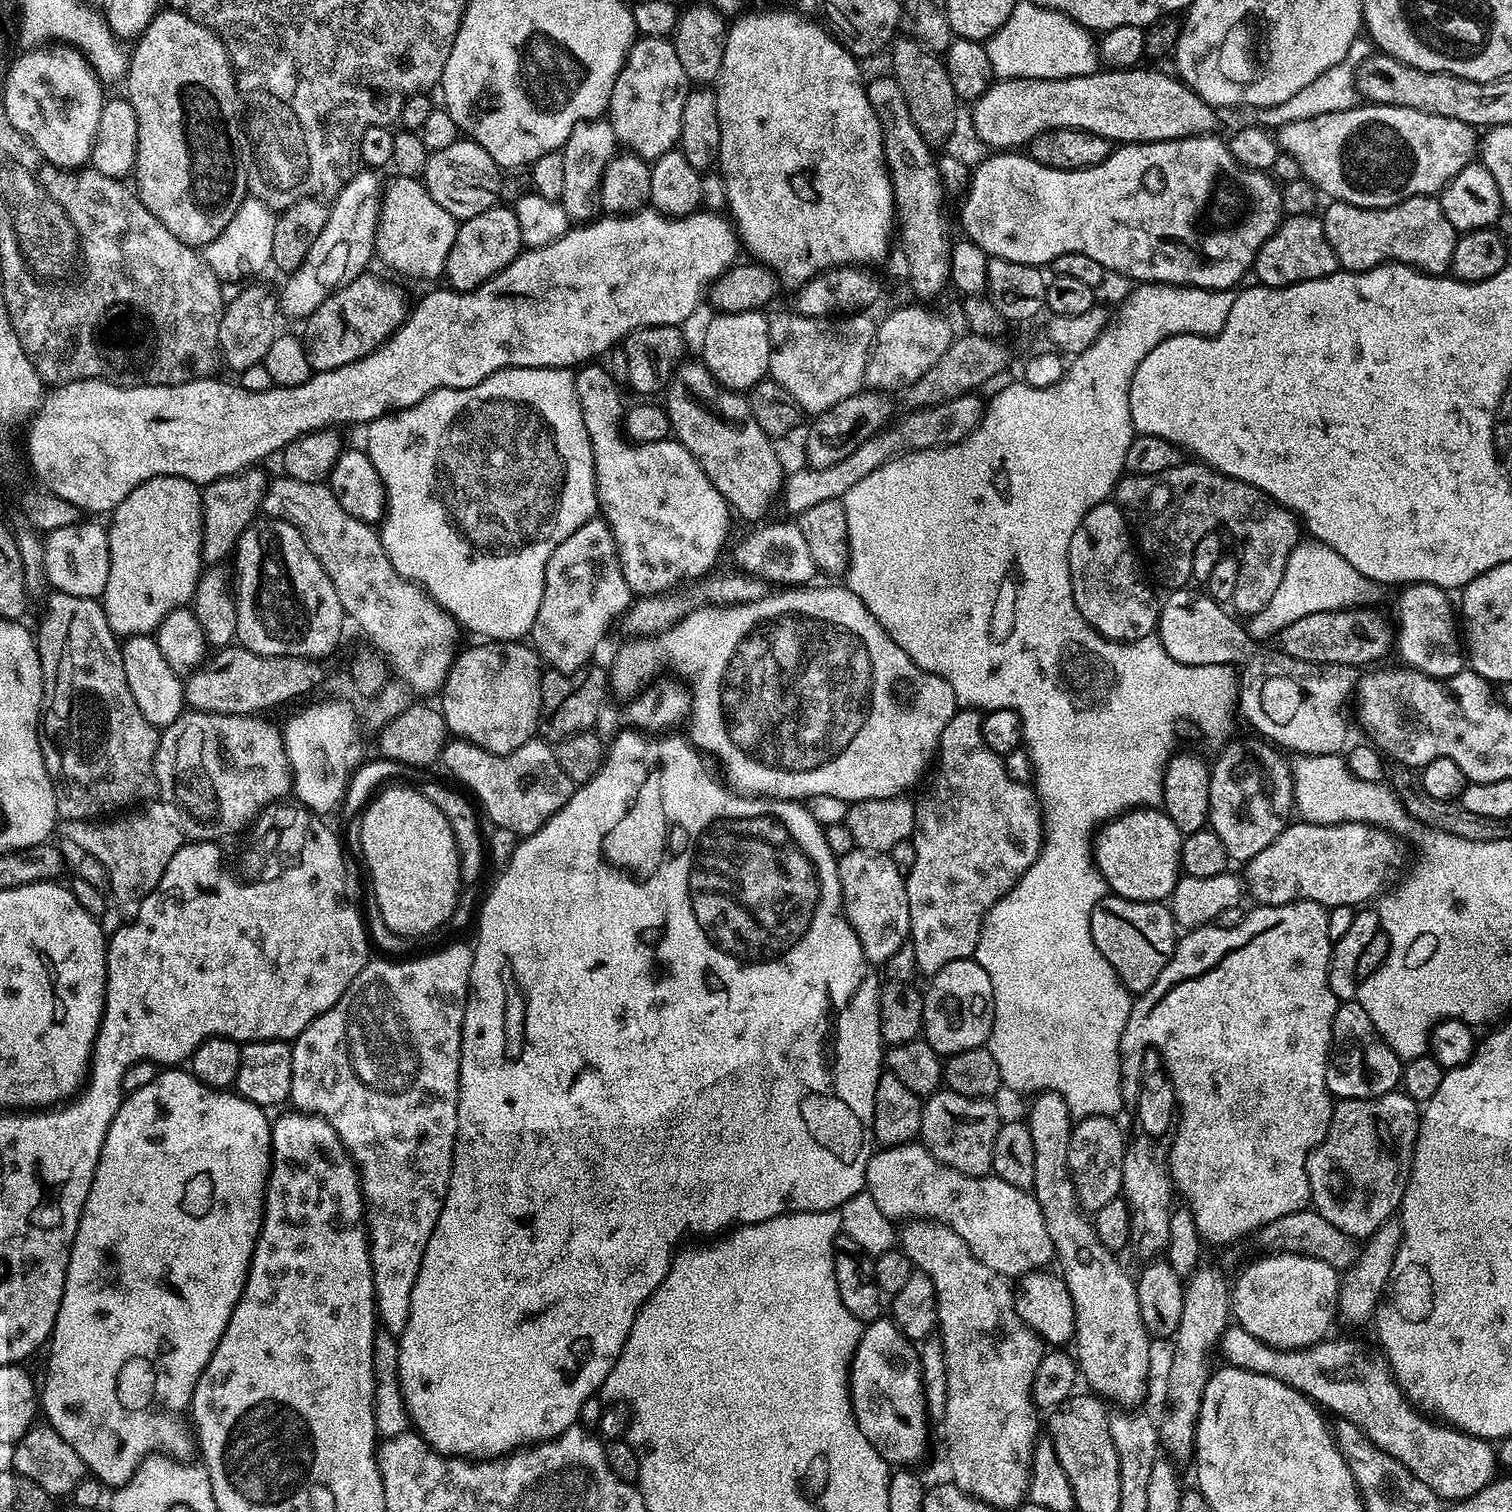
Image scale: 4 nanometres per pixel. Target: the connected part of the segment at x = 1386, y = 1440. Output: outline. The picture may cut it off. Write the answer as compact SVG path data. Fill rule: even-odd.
M1229 1326L1224 1331L1218 1345L1219 1355L1224 1355L1229 1365L1234 1368L1245 1368L1254 1374L1266 1374L1270 1378L1282 1381L1286 1386L1298 1390L1321 1409L1334 1412L1334 1416L1350 1421L1358 1426L1390 1458L1402 1462L1418 1482L1426 1482L1430 1490L1444 1502L1459 1502L1476 1492L1481 1492L1486 1485L1497 1479L1498 1452L1489 1441L1471 1436L1458 1429L1445 1426L1429 1418L1421 1409L1409 1400L1408 1395L1400 1389L1400 1383L1392 1377L1392 1368L1383 1351L1375 1347L1367 1348L1356 1340L1332 1340L1325 1338L1319 1344L1309 1348L1275 1348L1250 1334L1239 1326Z

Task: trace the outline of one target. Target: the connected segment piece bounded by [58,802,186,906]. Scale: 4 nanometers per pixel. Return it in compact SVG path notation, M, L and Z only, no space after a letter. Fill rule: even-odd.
M172 802L160 803L145 803L139 810L117 815L112 818L117 820L109 824L87 820L59 821L59 835L64 835L74 847L81 848L79 851L83 855L98 858L98 862L106 866L106 874L110 874L110 896L117 905L139 906L156 889L162 874L166 874L170 858L174 858L186 843L184 817L180 815L180 809Z

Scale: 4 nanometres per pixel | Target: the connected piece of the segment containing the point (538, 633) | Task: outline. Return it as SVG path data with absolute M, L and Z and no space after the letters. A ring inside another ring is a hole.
M603 518L587 520L556 547L550 562L546 562L542 602L530 633L531 643L549 669L573 672L593 659L592 651L603 642L612 620L619 621L633 603L634 594L622 574L610 526Z

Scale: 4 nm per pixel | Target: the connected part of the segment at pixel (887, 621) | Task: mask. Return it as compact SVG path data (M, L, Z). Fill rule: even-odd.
M1137 283L1136 288L1124 300L1124 305L1120 308L1120 314L1109 323L1105 328L1104 333L1099 336L1095 342L1091 344L1086 350L1082 350L1082 354L1071 357L1070 363L1065 367L1064 376L1054 386L1046 386L1045 388L1032 388L1029 384L1017 382L1012 388L1012 396L1016 399L1016 412L1004 412L1001 416L992 417L992 414L985 415L982 426L972 431L964 440L959 440L957 444L945 444L938 448L923 448L920 452L906 452L893 459L887 460L882 466L878 466L878 470L874 470L870 474L866 474L860 482L854 482L854 486L850 486L850 490L843 496L844 509L846 510L846 530L848 531L848 570L846 573L846 586L856 595L861 602L866 606L866 610L870 610L870 614L874 614L874 618L886 630L886 634L890 634L890 638L894 638L894 642L898 642L898 646L902 646L902 650L906 650L906 654L910 654L910 658L919 668L926 670L930 674L934 674L938 678L942 678L946 682L950 682L950 690L954 690L956 695L957 705L965 708L975 708L977 710L987 709L989 706L998 708L1009 708L1020 715L1022 722L1022 730L1024 731L1024 739L1022 741L1023 747L1027 749L1028 756L1032 760L1034 769L1034 791L1042 805L1042 815L1044 817L1044 845L1040 847L1038 858L1030 866L1030 870L1026 870L1026 874L1022 874L1022 878L1015 886L1008 891L996 905L994 905L988 913L984 916L984 925L980 931L980 937L976 943L975 959L982 966L982 970L986 970L986 974L990 974L990 986L994 986L994 1022L992 1023L992 1033L988 1036L987 1047L994 1054L994 1062L998 1062L998 1070L1000 1071L1000 1078L1005 1089L1009 1088L1012 1092L1028 1092L1027 1094L1039 1094L1042 1092L1057 1092L1060 1097L1066 1102L1066 1106L1072 1111L1073 1117L1083 1118L1085 1116L1110 1116L1115 1117L1116 1111L1126 1104L1124 1099L1124 1091L1120 1085L1120 1061L1122 1059L1120 1054L1120 1039L1126 1030L1126 1022L1130 1018L1130 1010L1134 1003L1133 993L1125 988L1124 984L1118 978L1118 974L1110 966L1110 962L1106 962L1106 958L1102 958L1102 954L1098 950L1098 946L1094 946L1092 935L1090 934L1090 918L1094 906L1106 894L1106 885L1104 882L1104 875L1096 868L1094 859L1094 840L1093 833L1097 831L1105 822L1115 820L1117 816L1124 815L1125 812L1131 812L1134 808L1142 808L1145 806L1156 806L1163 801L1164 798L1164 771L1168 765L1170 757L1177 751L1176 745L1176 728L1180 728L1184 723L1193 724L1202 735L1208 740L1220 740L1224 742L1233 735L1232 732L1232 718L1237 715L1237 687L1238 687L1238 672L1235 667L1220 664L1220 665L1182 665L1170 656L1163 648L1162 642L1155 636L1149 635L1140 640L1131 640L1128 643L1117 642L1109 640L1107 637L1101 635L1092 627L1089 627L1087 621L1080 616L1080 612L1076 609L1075 600L1072 597L1072 584L1070 574L1070 562L1068 561L1068 551L1070 550L1070 540L1074 536L1074 532L1078 529L1079 523L1082 522L1083 516L1087 514L1089 508L1095 504L1107 501L1113 495L1114 489L1121 479L1122 473L1125 471L1124 463L1126 462L1126 454L1132 445L1132 437L1134 429L1132 426L1132 419L1130 418L1130 386L1134 374L1138 370L1138 366L1142 362L1142 358L1146 358L1146 354L1150 354L1150 350L1154 350L1154 346L1158 346L1158 342L1162 342L1171 336L1178 334L1194 334L1195 336L1216 336L1224 329L1226 322L1230 318L1230 309L1236 302L1236 292L1229 290L1227 292L1215 292L1214 290L1206 290L1205 288L1190 288L1183 284L1141 284ZM1020 640L1036 640L1036 644L1030 644L1026 650L1016 654L1012 658L1012 648L1016 648L1020 644Z

